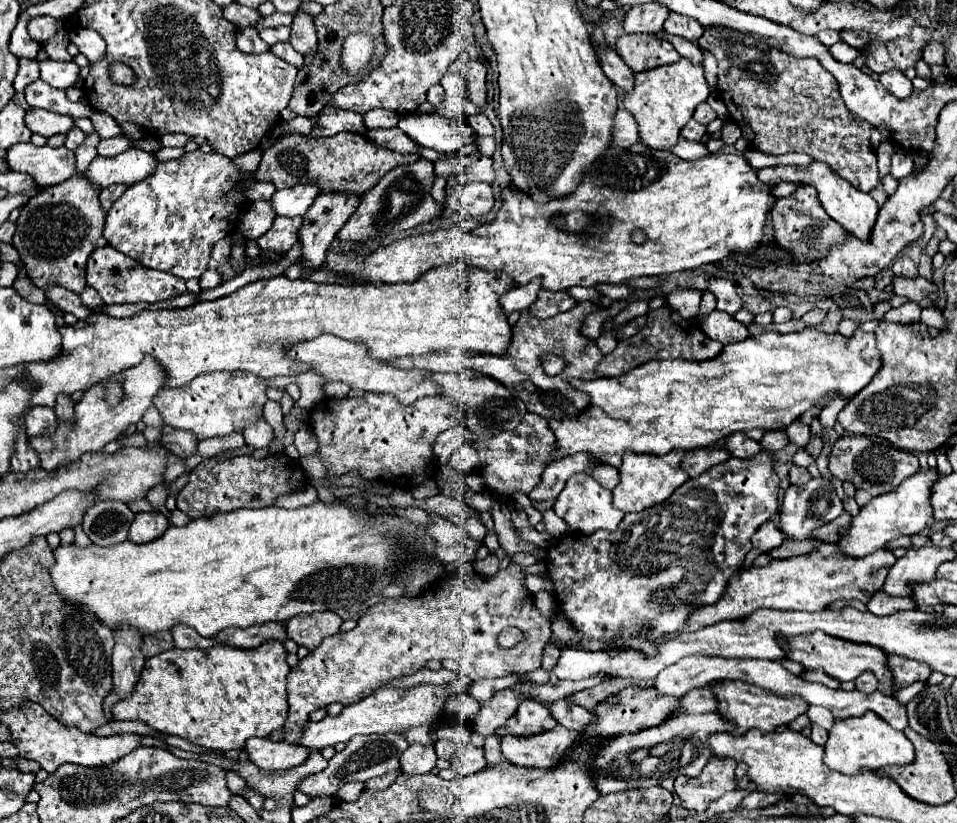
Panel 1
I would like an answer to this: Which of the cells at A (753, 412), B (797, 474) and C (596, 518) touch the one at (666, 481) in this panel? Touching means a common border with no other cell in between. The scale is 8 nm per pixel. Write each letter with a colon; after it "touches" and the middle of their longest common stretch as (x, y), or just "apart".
A: touches (649, 453)
B: apart
C: touches (614, 505)

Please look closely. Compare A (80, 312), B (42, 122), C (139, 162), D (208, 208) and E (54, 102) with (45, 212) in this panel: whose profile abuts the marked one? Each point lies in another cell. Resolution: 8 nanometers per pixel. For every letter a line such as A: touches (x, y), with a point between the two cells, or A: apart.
A: touches (62, 287)
B: apart
C: touches (91, 182)
D: touches (104, 229)
E: apart

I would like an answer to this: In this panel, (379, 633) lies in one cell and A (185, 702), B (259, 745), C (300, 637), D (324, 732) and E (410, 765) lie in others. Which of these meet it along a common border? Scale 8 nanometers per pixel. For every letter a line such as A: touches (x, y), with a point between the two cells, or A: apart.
A: touches (286, 698)
B: touches (290, 743)
C: touches (324, 639)
D: touches (365, 697)
E: apart

